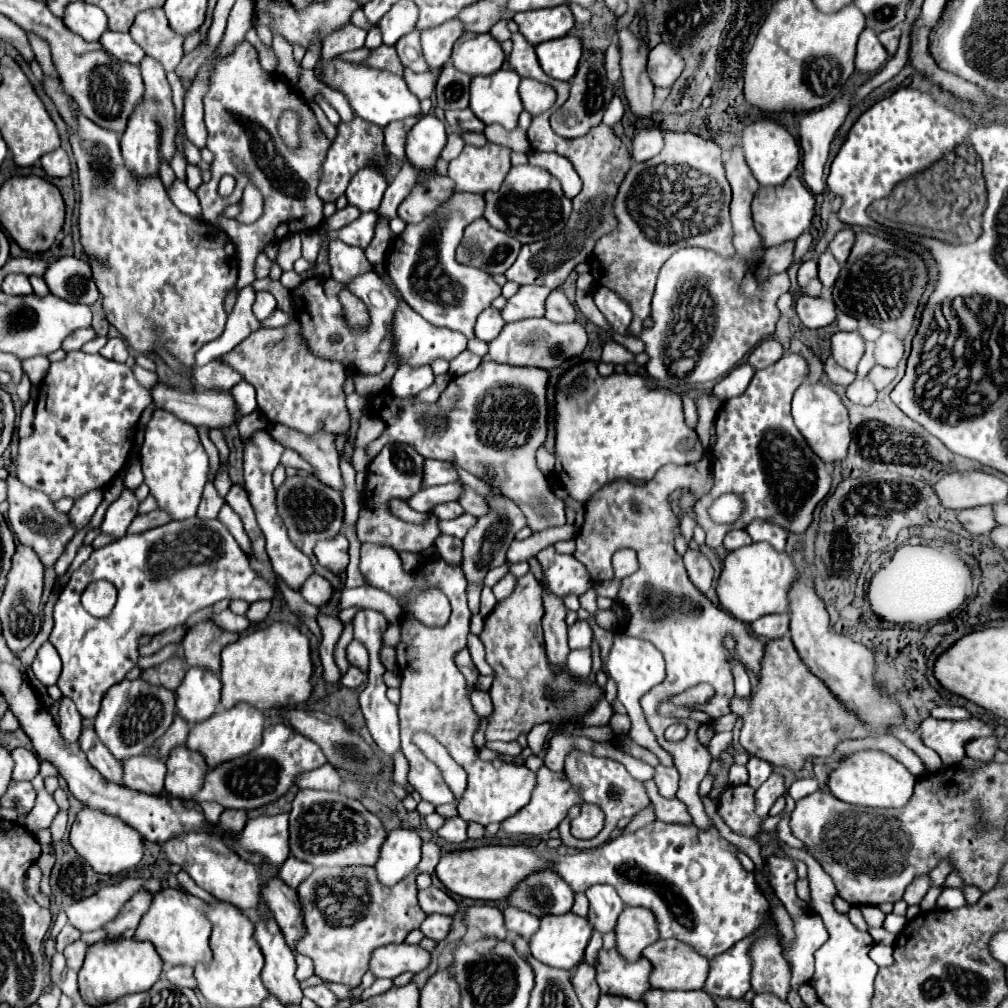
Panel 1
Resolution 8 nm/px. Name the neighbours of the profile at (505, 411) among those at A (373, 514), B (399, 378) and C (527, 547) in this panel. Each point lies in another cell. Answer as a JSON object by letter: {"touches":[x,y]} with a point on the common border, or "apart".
{"A":{"touches":[403,443]},"B":{"touches":[400,397]},"C":{"touches":[550,528]}}

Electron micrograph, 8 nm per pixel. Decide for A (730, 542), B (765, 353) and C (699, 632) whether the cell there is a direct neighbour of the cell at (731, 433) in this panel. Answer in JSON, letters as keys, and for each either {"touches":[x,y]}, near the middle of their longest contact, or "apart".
{"A":{"touches":[730,531]},"B":{"touches":[771,364]},"C":{"touches":[713,477]}}

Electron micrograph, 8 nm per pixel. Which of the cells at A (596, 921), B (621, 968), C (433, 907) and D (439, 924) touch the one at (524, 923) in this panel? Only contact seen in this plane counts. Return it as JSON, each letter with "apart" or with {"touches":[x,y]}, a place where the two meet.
{"A":"apart","B":"apart","C":"apart","D":"apart"}

